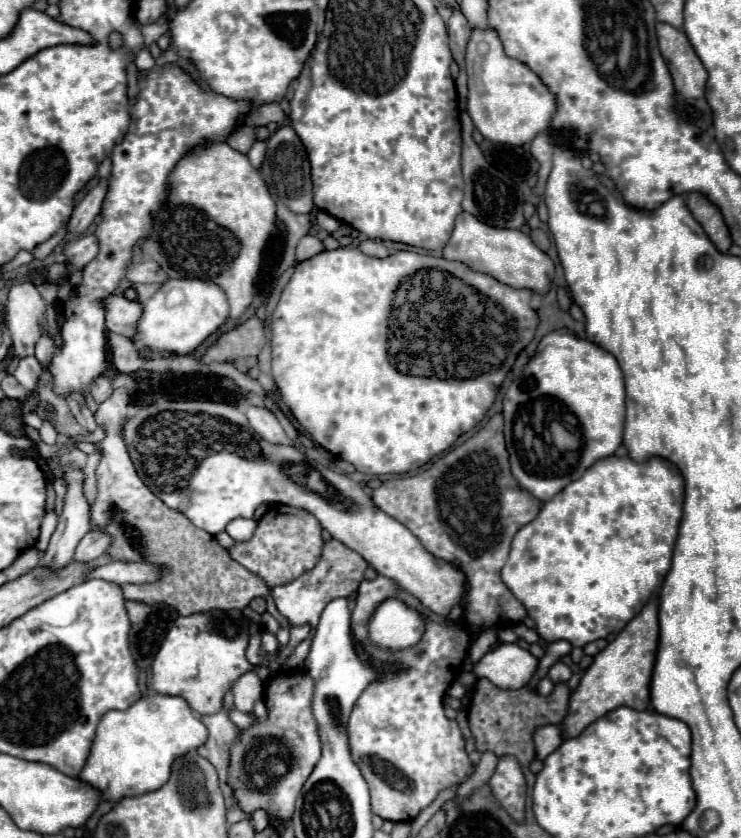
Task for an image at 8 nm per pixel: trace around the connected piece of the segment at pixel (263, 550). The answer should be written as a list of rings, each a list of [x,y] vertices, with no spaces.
[[[272,505],[266,515],[258,521],[256,533],[250,541],[236,543],[230,549],[230,555],[234,561],[242,563],[248,571],[260,575],[268,587],[284,585],[300,577],[304,571],[312,569],[322,553],[322,535],[320,535],[320,523],[316,517],[304,509],[286,507],[286,505]]]

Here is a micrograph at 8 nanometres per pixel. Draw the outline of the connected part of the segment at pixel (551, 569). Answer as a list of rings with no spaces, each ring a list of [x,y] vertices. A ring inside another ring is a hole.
[[[616,455],[598,459],[592,467],[588,467],[588,471],[580,479],[572,481],[568,487],[564,487],[564,491],[556,493],[550,501],[546,501],[542,505],[538,517],[516,533],[516,537],[512,541],[512,551],[510,551],[508,561],[502,569],[502,581],[516,595],[516,599],[522,601],[528,615],[536,621],[536,629],[538,629],[540,637],[546,639],[548,643],[566,639],[574,647],[584,647],[590,641],[608,637],[610,633],[614,633],[614,629],[616,629],[616,633],[620,633],[624,629],[624,625],[636,613],[640,613],[640,609],[644,607],[644,601],[648,603],[650,597],[656,595],[656,591],[660,589],[660,585],[670,569],[672,549],[674,549],[678,525],[682,519],[682,503],[684,503],[684,477],[678,473],[678,469],[672,467],[670,461],[660,459],[660,457],[650,457],[648,461],[632,461],[628,457],[616,457]]]

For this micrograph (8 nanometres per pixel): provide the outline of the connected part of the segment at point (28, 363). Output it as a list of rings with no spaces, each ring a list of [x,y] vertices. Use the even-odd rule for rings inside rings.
[[[24,357],[18,361],[18,367],[14,371],[14,377],[32,393],[34,387],[36,387],[36,381],[38,381],[38,375],[40,375],[40,363],[36,357]]]

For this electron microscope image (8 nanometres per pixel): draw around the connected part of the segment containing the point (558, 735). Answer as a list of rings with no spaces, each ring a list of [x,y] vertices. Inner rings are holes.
[[[546,725],[546,727],[538,729],[534,733],[534,741],[536,741],[536,757],[546,759],[564,741],[562,725]]]

